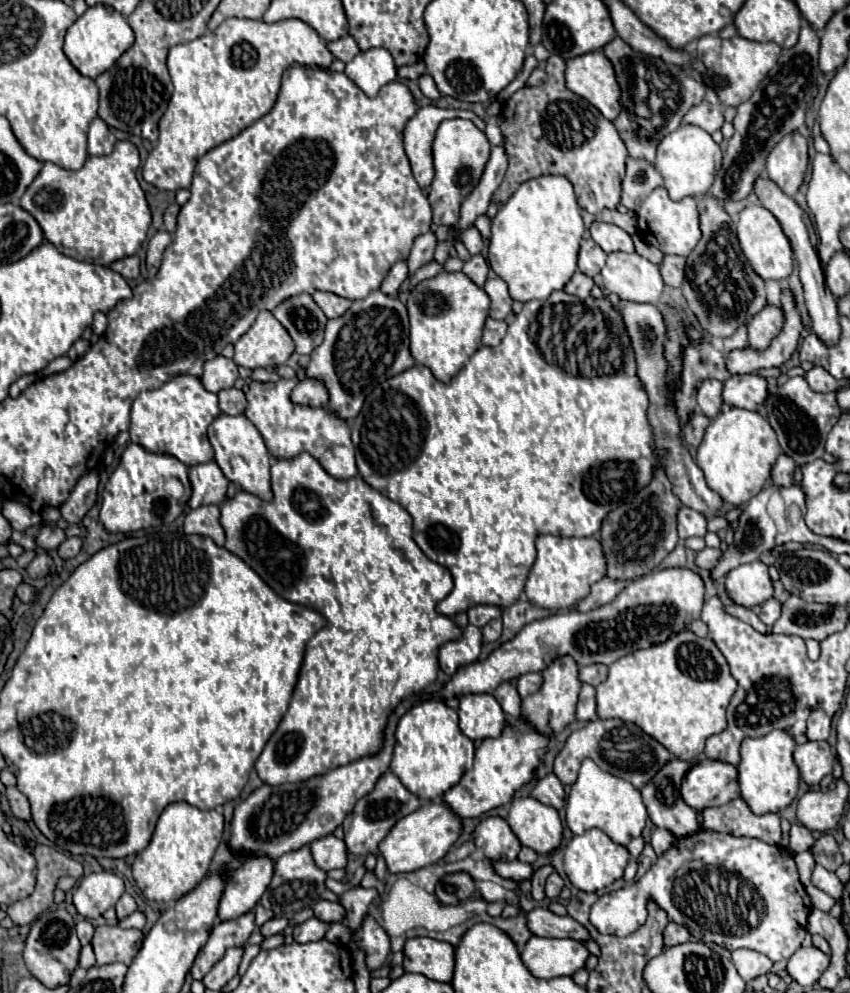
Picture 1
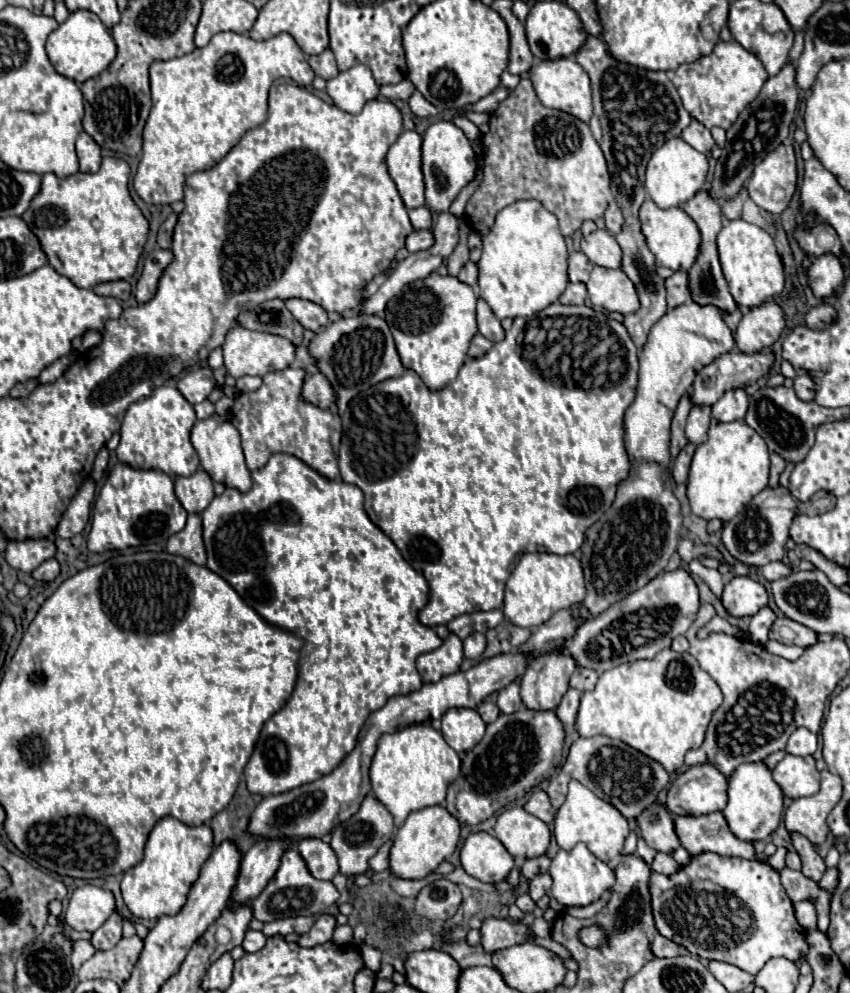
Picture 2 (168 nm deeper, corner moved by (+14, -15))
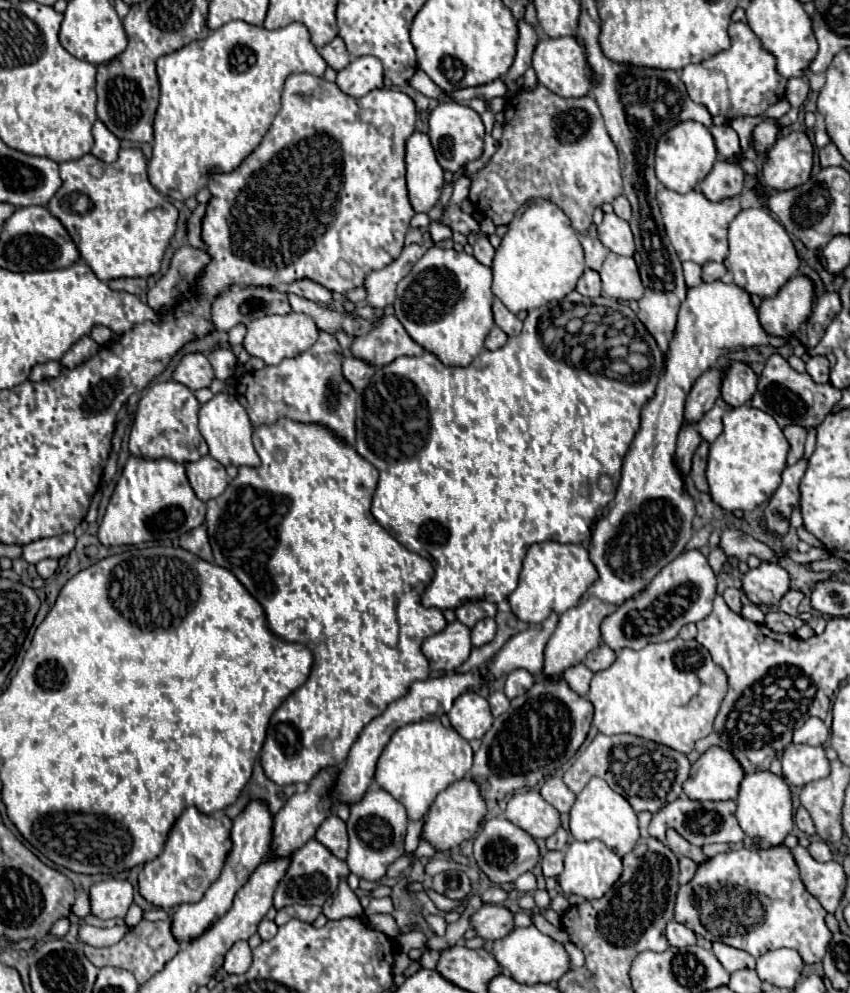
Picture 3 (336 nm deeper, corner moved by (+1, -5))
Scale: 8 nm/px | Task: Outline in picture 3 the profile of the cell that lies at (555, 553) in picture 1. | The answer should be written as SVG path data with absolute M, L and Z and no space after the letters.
M541 542L527 550L523 560L523 570L519 576L519 586L509 596L511 610L529 624L543 622L551 612L565 612L577 606L581 594L597 580L597 570L589 560L589 552L581 544L561 544L561 542Z

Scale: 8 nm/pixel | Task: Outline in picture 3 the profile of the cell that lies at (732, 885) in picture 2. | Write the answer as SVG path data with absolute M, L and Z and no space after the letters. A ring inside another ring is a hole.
M783 844L761 852L741 848L707 858L699 864L693 880L679 886L675 902L675 920L709 942L721 940L727 946L749 952L753 958L781 946L795 948L805 964L815 964L825 956L831 938L825 914L825 908L805 890L797 864ZM719 890L725 890L727 894L737 892L739 902L729 896L727 900L717 898Z

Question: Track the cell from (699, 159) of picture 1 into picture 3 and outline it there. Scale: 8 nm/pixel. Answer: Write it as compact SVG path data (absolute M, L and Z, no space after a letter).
M681 122L673 130L669 130L661 140L657 142L655 152L655 172L659 182L679 194L687 194L691 190L697 190L701 180L709 174L713 164L717 162L717 148L713 142L711 132L699 124L699 122Z

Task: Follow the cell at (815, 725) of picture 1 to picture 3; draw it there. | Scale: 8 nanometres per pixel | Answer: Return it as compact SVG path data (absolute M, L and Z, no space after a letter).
M809 718L799 730L793 734L793 744L809 744L809 746L823 746L829 738L829 730L819 718Z

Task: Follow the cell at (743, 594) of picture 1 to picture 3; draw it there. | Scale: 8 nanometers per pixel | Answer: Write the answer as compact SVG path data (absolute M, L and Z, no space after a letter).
M761 562L761 566L743 574L743 592L753 604L777 606L787 590L789 576L779 564Z

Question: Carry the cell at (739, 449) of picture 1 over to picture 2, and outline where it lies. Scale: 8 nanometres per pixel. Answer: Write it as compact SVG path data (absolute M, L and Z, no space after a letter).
M738 420L728 424L714 422L708 430L708 440L696 448L690 466L688 500L692 512L704 520L732 520L740 508L748 506L752 498L768 486L768 470L768 446L756 430Z

